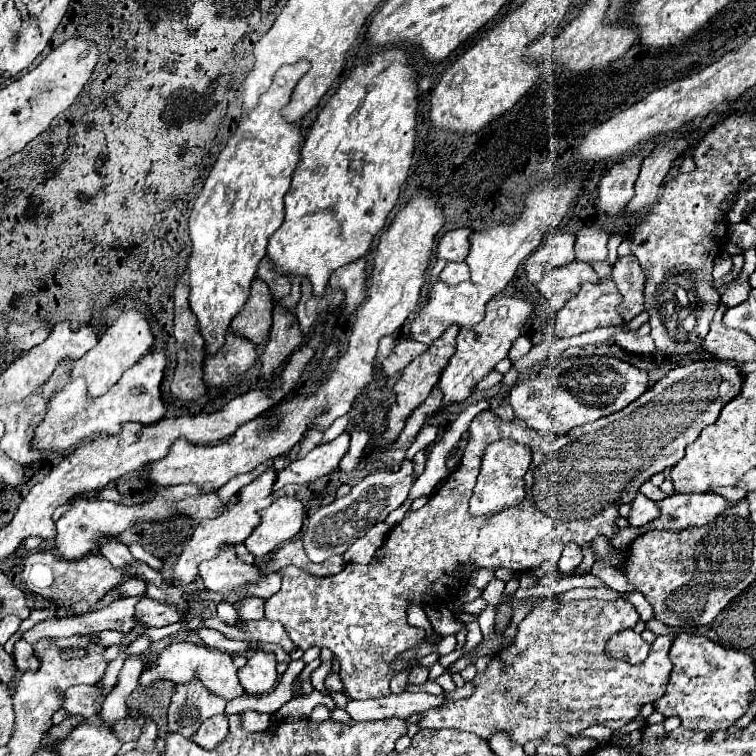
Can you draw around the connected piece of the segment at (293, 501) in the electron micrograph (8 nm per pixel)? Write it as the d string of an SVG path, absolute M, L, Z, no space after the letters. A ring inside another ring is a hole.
M279 497L261 513L261 517L261 525L245 541L247 551L255 557L269 555L301 531L303 505L297 497Z

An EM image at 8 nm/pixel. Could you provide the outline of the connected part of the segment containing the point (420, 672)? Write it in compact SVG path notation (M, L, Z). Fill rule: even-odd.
M416 666L409 673L410 684L420 685L423 684L428 679L430 669L424 666Z

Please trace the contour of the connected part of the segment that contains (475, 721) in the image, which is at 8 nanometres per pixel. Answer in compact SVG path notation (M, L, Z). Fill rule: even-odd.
M587 599L587 601L567 601L559 603L555 611L545 613L545 601L533 607L533 611L519 623L519 631L515 641L503 649L485 673L477 673L473 679L475 693L471 697L449 701L445 709L425 711L419 715L417 727L455 727L461 731L475 733L483 739L489 739L497 731L505 731L511 741L525 745L527 741L535 741L537 737L543 737L553 727L561 727L567 735L579 735L583 729L601 723L611 729L621 729L629 721L633 721L639 713L639 709L645 703L653 703L657 697L665 693L665 687L669 683L671 675L671 661L667 657L671 643L675 639L675 633L671 635L659 635L655 643L651 643L651 651L647 661L639 665L631 665L627 661L613 661L603 655L605 643L614 632L633 628L640 619L635 607L625 599L615 601L603 601L603 599Z

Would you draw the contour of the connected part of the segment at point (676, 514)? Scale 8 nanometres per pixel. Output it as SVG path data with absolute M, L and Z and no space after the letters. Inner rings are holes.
M675 493L659 501L661 517L653 519L649 525L643 525L641 533L651 529L681 531L687 525L705 525L737 503L741 501L727 501L717 493Z

